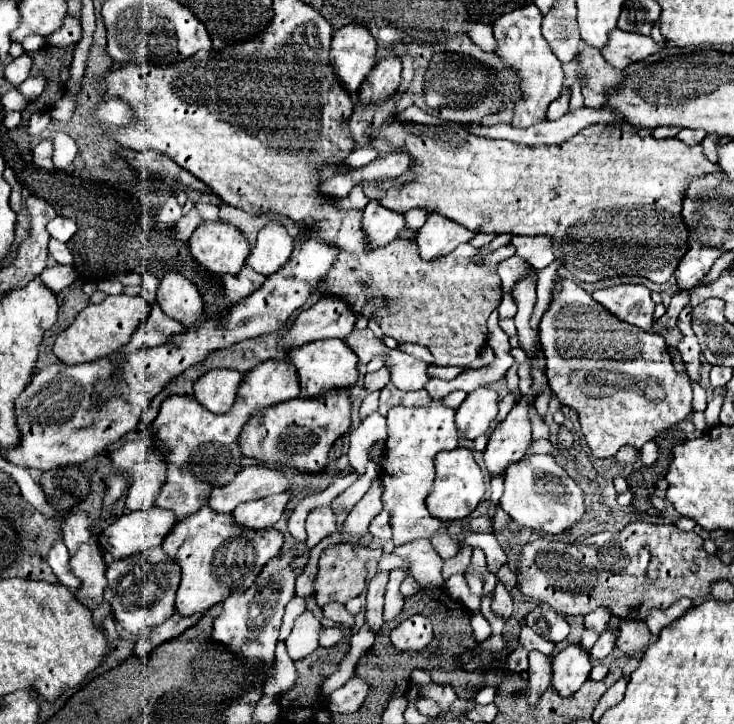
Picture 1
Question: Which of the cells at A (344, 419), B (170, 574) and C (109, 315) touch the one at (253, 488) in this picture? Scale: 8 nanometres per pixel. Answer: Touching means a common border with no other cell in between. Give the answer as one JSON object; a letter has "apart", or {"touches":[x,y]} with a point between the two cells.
{"A":{"touches":[272,465]},"B":"apart","C":"apart"}

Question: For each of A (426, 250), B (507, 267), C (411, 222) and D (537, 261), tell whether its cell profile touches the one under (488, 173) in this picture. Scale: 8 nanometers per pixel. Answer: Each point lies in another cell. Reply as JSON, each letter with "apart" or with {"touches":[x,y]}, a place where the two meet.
{"A":{"touches":[452,221]},"B":"apart","C":{"touches":[416,208]},"D":{"touches":[542,235]}}

